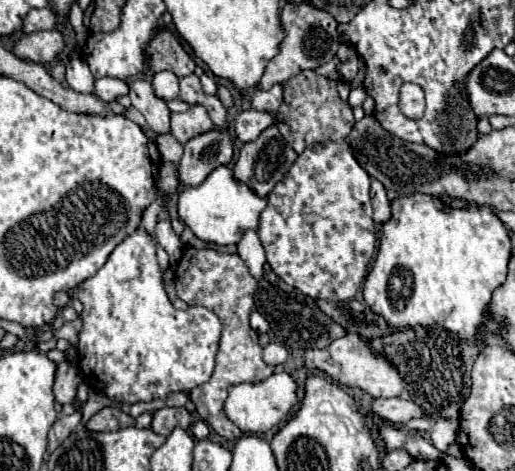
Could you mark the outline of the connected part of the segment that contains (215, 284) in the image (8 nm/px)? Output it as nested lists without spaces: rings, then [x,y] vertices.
[[[184,249],[184,255],[176,269],[176,294],[189,306],[199,305],[218,315],[222,323],[222,337],[218,341],[216,367],[210,381],[194,387],[190,391],[190,401],[196,405],[196,413],[212,427],[220,437],[236,441],[242,431],[220,413],[220,405],[228,395],[228,385],[244,381],[262,381],[274,373],[274,367],[262,361],[262,347],[258,345],[258,333],[250,327],[250,313],[254,307],[254,291],[258,281],[250,275],[248,267],[238,253],[220,253],[214,249]]]

